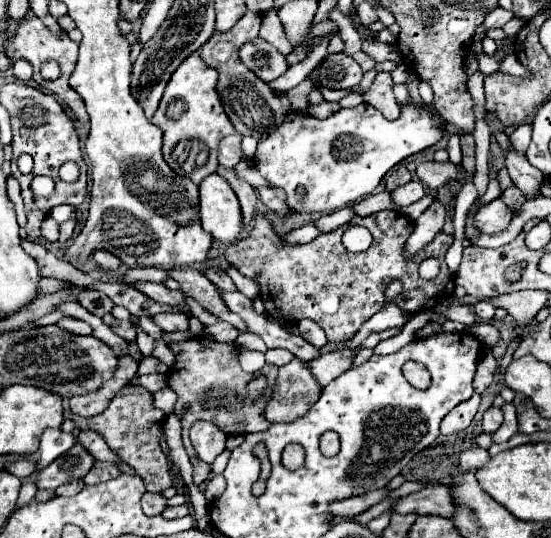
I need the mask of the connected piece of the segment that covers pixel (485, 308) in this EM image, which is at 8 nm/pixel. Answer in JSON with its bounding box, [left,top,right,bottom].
[475,301,495,321]

